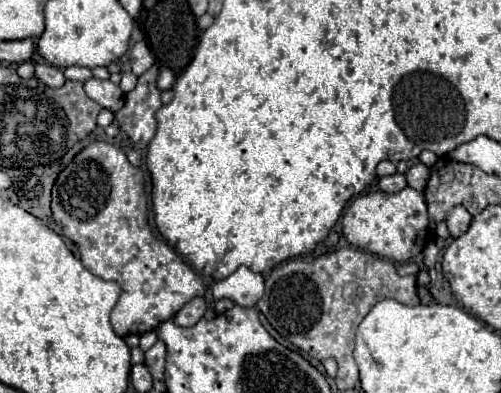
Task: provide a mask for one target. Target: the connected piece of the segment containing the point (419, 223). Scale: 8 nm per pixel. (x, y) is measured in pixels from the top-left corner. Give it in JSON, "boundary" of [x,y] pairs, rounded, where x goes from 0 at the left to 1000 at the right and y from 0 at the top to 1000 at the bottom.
{"boundary":[[[808,473],[792,494],[745,489],[713,499],[685,545],[685,595],[693,616],[717,636],[776,656],[784,667],[816,667],[844,641],[852,621],[852,524],[840,489]]]}

